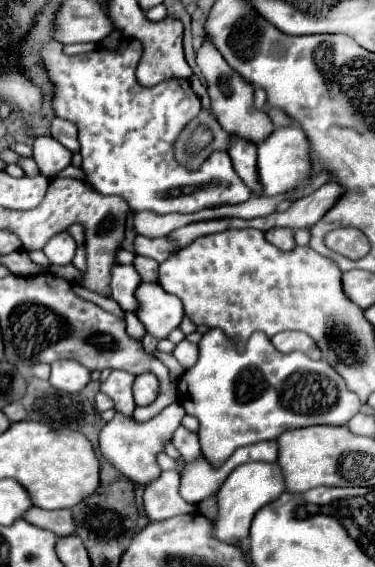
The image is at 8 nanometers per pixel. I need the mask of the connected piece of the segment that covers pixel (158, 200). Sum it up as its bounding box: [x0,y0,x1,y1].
[42,39,250,213]

